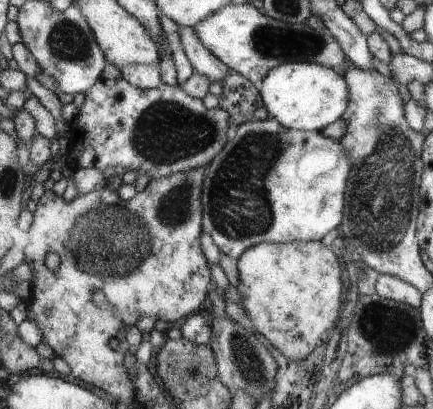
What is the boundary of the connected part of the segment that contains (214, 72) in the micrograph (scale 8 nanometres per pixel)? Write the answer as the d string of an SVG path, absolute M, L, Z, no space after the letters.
M179 25L179 39L194 72L205 75L207 79L211 79L211 83L222 84L225 75L229 75L230 69L199 41L193 28Z

